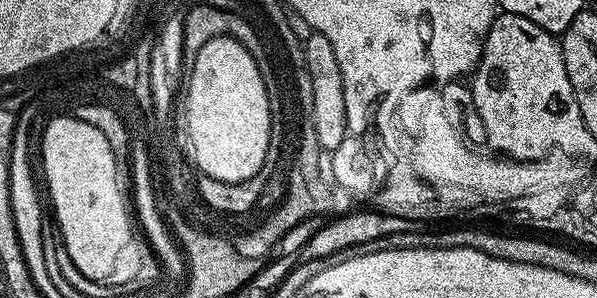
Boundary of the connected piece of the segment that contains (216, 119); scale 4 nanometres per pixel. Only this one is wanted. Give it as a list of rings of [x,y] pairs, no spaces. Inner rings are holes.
[[[230,35],[215,37],[199,49],[199,57],[195,57],[195,65],[188,72],[187,83],[188,79],[185,127],[189,130],[187,142],[197,168],[207,177],[215,177],[215,181],[224,183],[238,183],[247,181],[247,177],[255,177],[267,157],[270,121],[267,89],[251,53]]]

